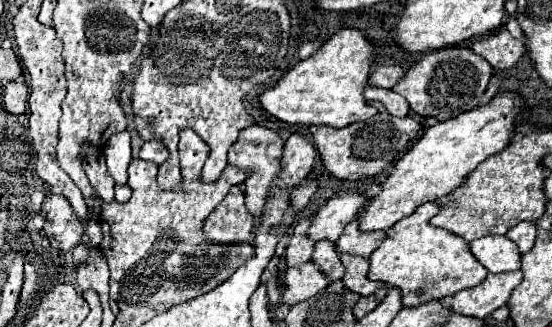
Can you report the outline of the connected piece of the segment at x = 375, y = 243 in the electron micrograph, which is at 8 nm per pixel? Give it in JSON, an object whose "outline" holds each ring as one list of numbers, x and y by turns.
{"outline":[[352,221,350,225,346,225,342,237,336,241,336,247,340,253,354,253,354,255,370,257,370,253,374,253,384,239,386,239,384,231,362,233,358,227,358,221]]}

